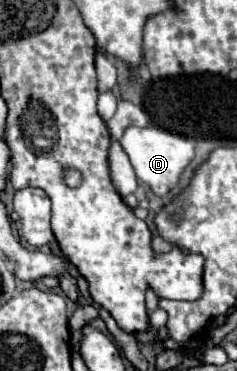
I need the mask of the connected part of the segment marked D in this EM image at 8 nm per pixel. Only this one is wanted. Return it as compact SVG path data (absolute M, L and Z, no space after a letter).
M130 127L126 129L120 143L130 157L130 163L138 179L146 183L156 197L164 197L178 185L184 169L194 161L194 155L196 155L192 141L186 141L186 137L178 137L174 133L166 133L164 129L158 129L158 127L146 127L146 129Z

